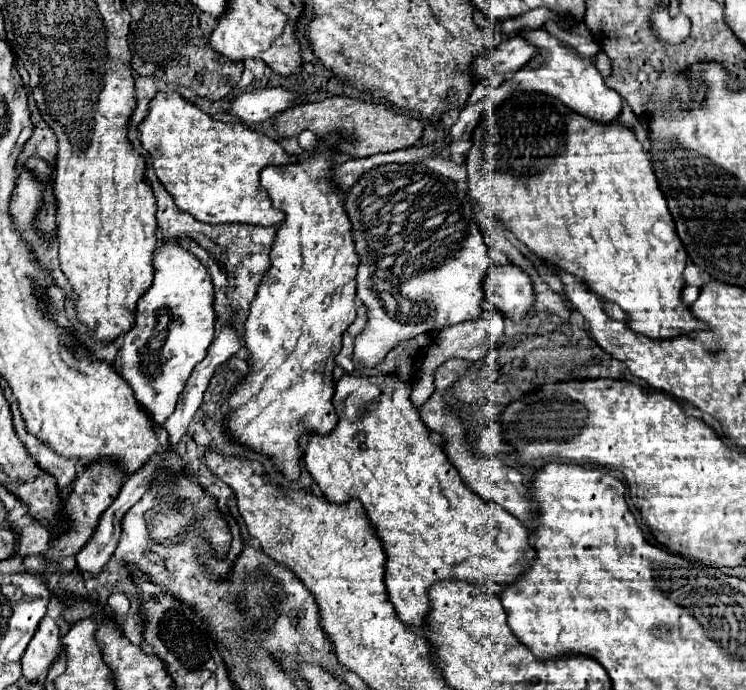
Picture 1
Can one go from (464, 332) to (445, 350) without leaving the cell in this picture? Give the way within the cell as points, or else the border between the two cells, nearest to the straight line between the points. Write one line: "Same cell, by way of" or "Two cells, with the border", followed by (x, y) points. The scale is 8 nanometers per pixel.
Same cell, by way of (455, 344)

